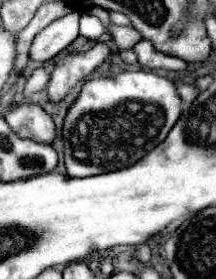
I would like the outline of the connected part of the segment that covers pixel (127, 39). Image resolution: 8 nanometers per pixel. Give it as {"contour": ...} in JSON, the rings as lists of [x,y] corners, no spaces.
{"contour":[[[115,26],[111,28],[111,36],[119,50],[129,50],[141,40],[141,34],[131,26]]]}

